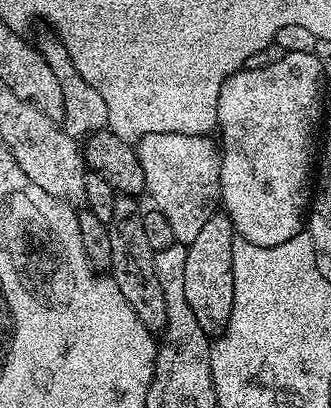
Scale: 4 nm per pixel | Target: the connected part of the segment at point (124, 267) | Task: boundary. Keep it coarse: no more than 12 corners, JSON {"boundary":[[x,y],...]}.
{"boundary":[[118,194],[107,267],[151,332],[167,300],[138,199]]}

